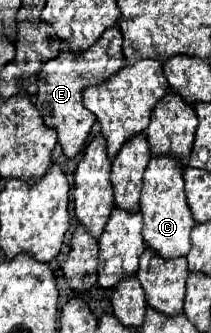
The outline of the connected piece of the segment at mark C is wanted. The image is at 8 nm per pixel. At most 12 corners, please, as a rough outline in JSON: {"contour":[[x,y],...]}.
{"contour":[[151,158],[143,176],[143,238],[161,258],[187,256],[195,220],[183,170]]}

